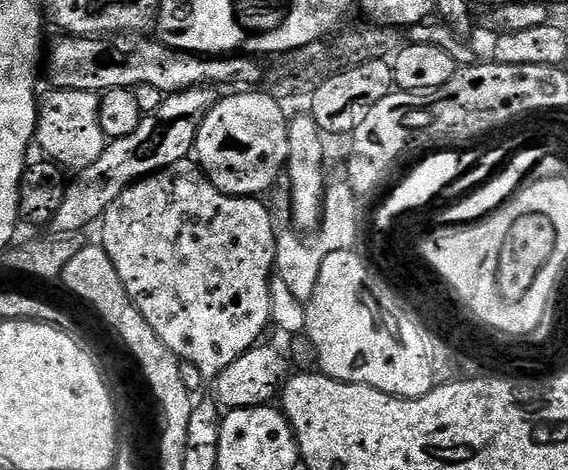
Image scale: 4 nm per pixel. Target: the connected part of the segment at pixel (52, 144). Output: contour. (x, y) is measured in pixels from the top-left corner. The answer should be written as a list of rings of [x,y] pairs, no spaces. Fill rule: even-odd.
[[[52,89],[39,102],[37,146],[46,151],[53,162],[69,170],[83,171],[93,165],[105,152],[108,140],[100,125],[101,96],[84,90]]]

